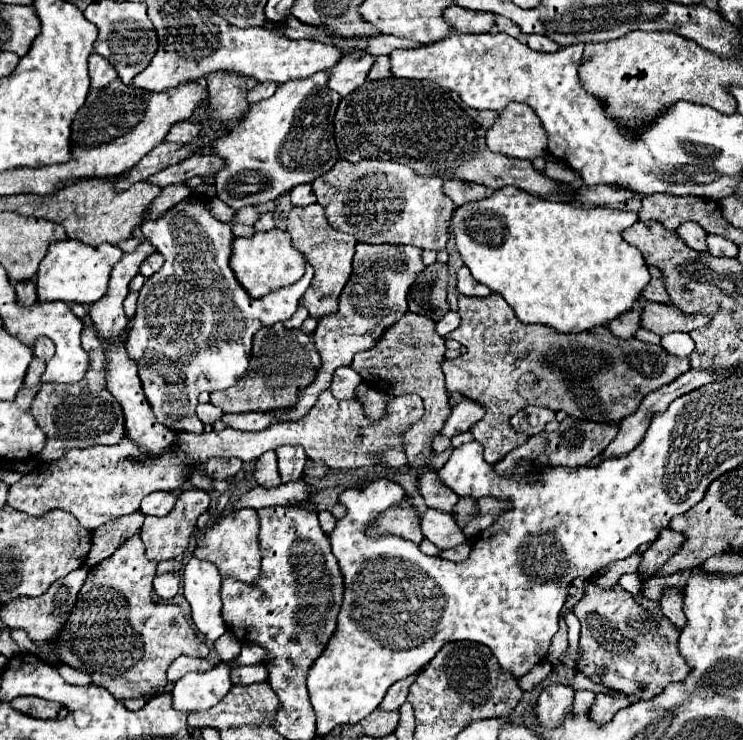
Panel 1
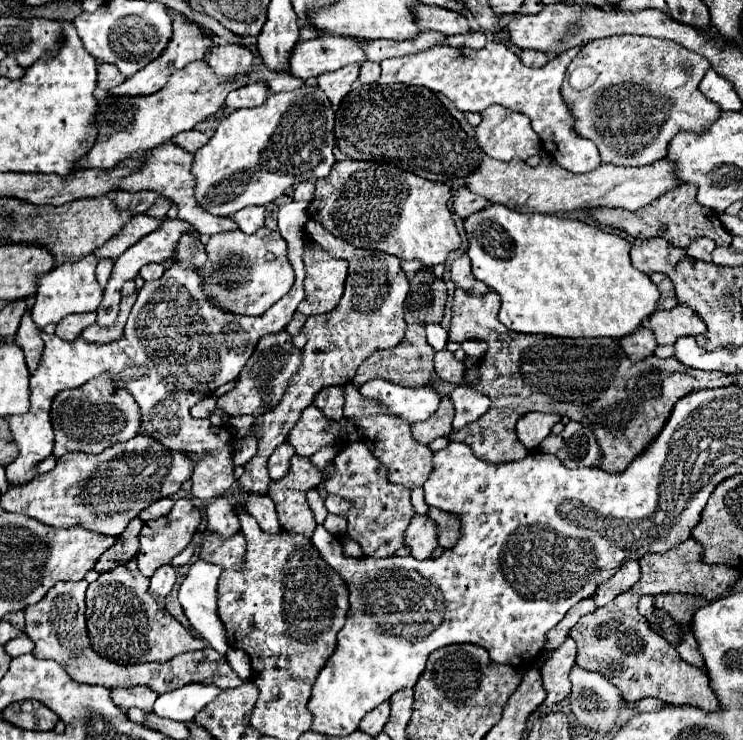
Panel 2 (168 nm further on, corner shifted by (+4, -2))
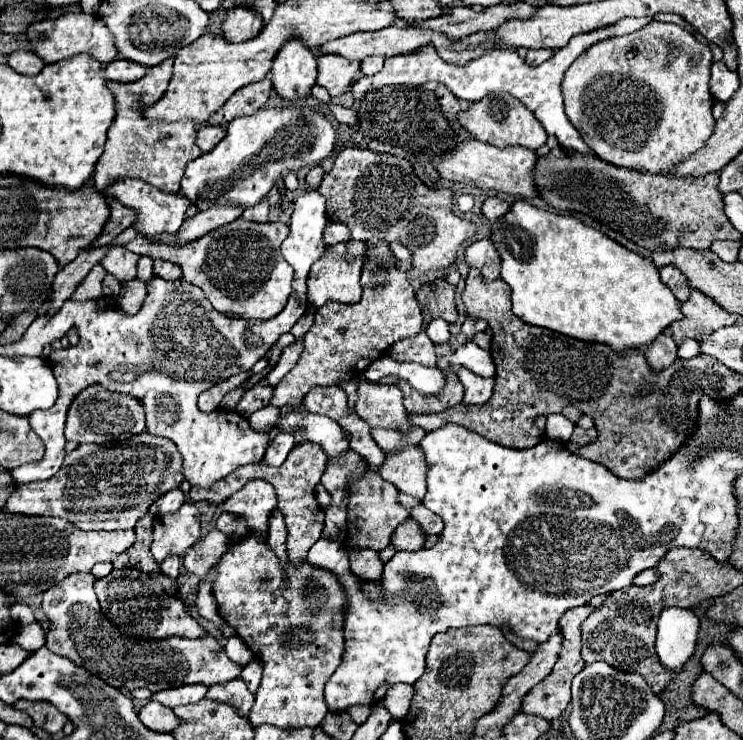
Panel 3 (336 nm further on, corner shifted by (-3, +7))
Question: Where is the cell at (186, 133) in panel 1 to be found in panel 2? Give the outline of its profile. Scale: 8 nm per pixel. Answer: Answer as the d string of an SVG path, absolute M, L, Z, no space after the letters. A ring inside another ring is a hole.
M195 129L183 131L183 133L179 133L179 135L173 137L173 143L177 143L179 147L183 147L189 153L195 153L203 145L207 145L207 141L209 141L209 137L205 133L201 133L201 131L195 131Z

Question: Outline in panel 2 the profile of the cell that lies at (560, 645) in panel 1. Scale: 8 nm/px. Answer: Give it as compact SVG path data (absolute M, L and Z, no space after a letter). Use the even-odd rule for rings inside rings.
M567 637L565 643L547 659L547 665L543 665L541 677L547 693L545 705L555 705L569 695L569 689L571 689L569 671L575 665L575 657L577 657L575 641Z

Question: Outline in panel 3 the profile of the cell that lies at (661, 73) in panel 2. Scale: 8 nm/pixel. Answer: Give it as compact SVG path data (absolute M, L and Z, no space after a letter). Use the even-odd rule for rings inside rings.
M650 22L644 28L640 28L638 32L630 34L630 36L618 36L618 38L608 38L602 40L594 46L590 46L584 54L580 54L570 68L564 74L564 82L562 82L562 94L564 94L564 106L566 106L566 116L570 118L570 122L574 124L574 128L582 134L582 138L586 140L586 144L606 162L614 164L614 166L624 166L624 168L646 168L652 174L664 172L670 166L674 166L676 162L680 162L682 158L690 156L692 152L696 152L698 148L702 148L702 144L706 144L706 140L712 136L714 130L714 116L712 116L712 108L714 108L714 98L710 96L708 90L708 80L710 80L710 64L712 64L712 52L708 48L708 44L696 40L690 32L686 32L684 28L676 26L676 24L664 24L664 22Z

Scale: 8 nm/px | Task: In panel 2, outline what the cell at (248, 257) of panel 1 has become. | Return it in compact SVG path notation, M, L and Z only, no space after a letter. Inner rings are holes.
M261 227L257 233L247 235L241 229L213 235L205 245L207 261L199 267L203 293L227 313L239 313L249 317L263 315L275 305L295 283L293 269L285 257L287 245L279 231ZM273 253L277 259L269 261L265 255Z

